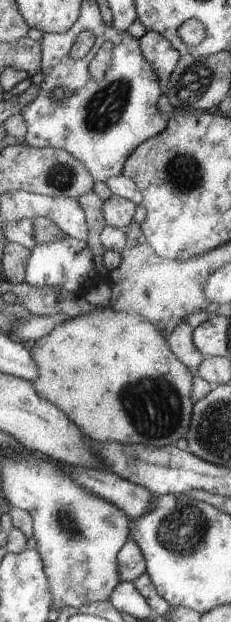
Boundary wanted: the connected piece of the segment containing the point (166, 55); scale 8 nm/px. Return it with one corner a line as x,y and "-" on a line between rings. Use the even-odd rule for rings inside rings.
147,31
140,39
140,48
145,59
160,76
161,87
168,88
168,79
182,54
171,45
171,42
160,33

